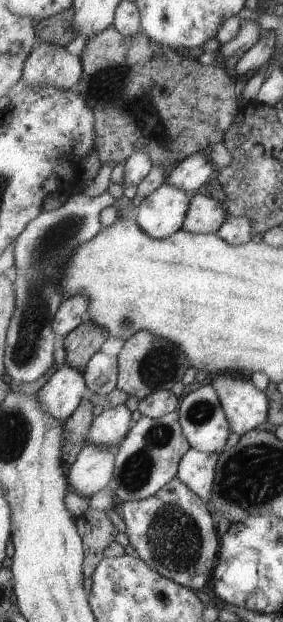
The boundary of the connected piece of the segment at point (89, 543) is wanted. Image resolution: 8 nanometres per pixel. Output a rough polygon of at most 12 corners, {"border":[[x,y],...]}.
{"border":[[105,512],[74,519],[84,546],[83,576],[89,578],[117,528]]}

